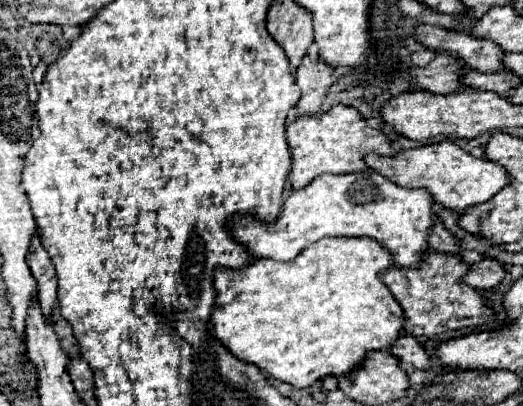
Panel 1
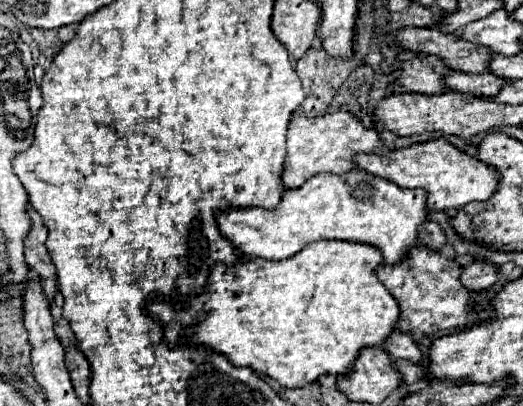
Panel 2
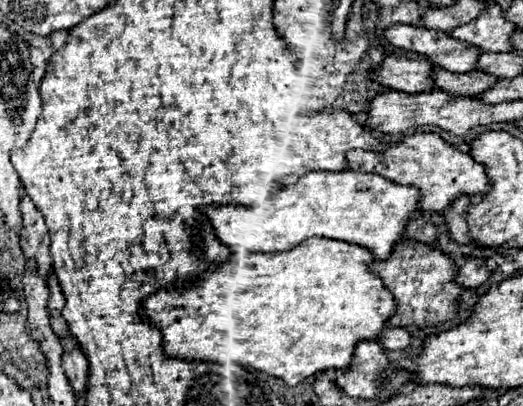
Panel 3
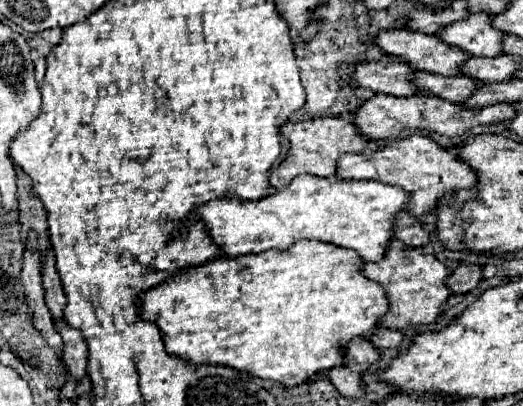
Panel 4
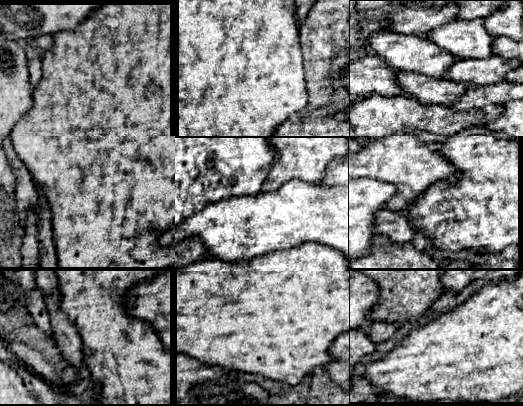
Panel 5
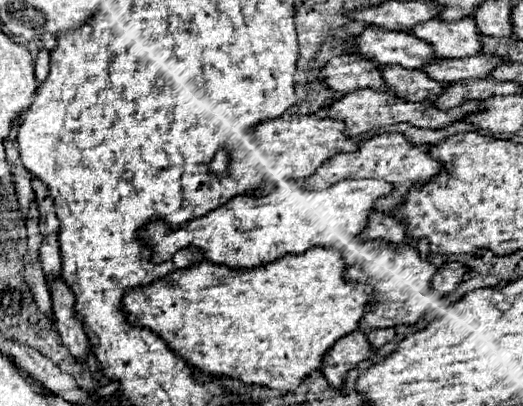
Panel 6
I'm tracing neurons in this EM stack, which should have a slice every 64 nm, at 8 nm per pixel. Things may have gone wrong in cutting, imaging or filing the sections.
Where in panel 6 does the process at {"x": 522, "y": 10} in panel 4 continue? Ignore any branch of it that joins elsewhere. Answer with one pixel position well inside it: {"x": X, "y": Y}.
{"x": 492, "y": 17}

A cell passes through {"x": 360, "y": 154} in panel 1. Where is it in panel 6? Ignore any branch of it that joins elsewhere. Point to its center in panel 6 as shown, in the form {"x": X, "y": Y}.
{"x": 295, "y": 147}

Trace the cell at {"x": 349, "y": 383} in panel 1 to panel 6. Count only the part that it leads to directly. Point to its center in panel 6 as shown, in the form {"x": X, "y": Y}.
{"x": 346, "y": 354}

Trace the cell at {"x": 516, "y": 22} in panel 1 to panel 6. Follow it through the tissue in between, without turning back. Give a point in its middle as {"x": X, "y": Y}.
{"x": 449, "y": 40}

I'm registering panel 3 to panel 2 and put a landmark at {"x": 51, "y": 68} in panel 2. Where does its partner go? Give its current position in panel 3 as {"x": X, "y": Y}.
{"x": 50, "y": 71}

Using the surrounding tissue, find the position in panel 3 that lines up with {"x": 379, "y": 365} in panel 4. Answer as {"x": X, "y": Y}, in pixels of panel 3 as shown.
{"x": 380, "y": 362}

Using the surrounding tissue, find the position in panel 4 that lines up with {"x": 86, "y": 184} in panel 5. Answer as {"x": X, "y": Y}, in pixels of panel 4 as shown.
{"x": 86, "y": 188}

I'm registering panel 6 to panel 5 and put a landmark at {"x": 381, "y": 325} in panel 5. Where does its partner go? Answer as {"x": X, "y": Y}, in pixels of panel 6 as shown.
{"x": 383, "y": 332}

